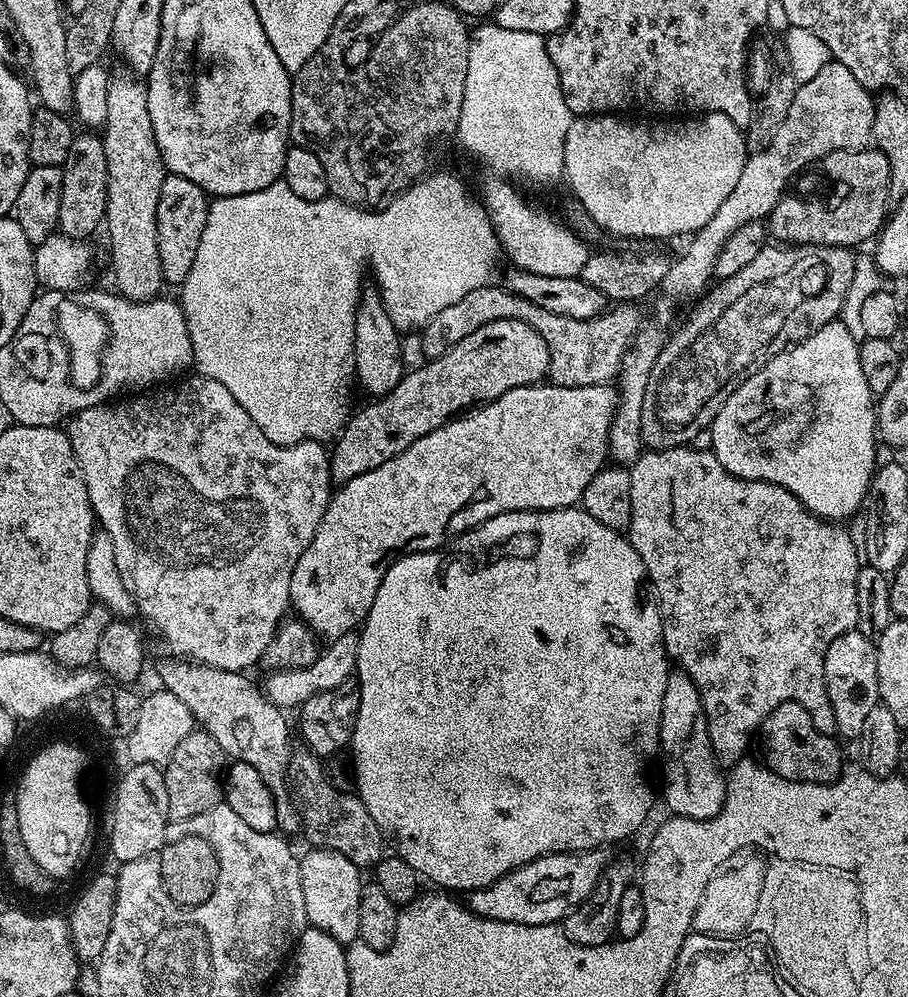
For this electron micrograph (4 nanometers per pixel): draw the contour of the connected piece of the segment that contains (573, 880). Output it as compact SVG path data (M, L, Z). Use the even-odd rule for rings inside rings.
M589 850L575 854L552 852L549 856L539 856L524 867L500 876L498 882L467 893L466 907L475 916L487 920L514 922L526 926L559 925L564 917L575 912L594 890L606 867L606 859L604 860L602 853L600 850Z

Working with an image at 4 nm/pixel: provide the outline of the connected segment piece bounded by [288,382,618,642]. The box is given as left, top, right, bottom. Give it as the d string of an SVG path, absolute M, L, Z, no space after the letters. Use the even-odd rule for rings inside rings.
M551 382L527 384L521 388L506 390L497 400L489 400L487 404L461 415L455 420L449 420L438 430L418 438L414 446L410 446L402 454L390 458L382 466L372 468L366 474L358 474L350 482L339 485L331 493L328 508L324 512L322 522L302 558L298 558L298 566L294 566L294 574L290 578L290 594L288 599L291 607L296 608L295 615L308 625L312 635L324 642L331 642L357 626L363 625L368 616L370 606L378 594L378 586L382 586L382 578L388 572L388 567L401 556L411 556L413 552L433 552L449 539L450 534L467 532L469 528L486 522L503 512L549 512L552 508L571 508L581 503L586 486L590 486L590 478L598 474L605 467L606 457L609 455L608 435L612 429L612 419L616 417L618 407L618 392L611 383L591 384L581 388L563 388Z

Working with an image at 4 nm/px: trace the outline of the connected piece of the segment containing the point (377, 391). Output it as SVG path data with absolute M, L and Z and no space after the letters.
M361 295L356 306L356 325L354 326L354 346L352 347L352 363L354 365L354 380L369 392L369 397L385 396L406 375L404 368L404 352L400 349L401 329L394 326L388 316L379 295Z

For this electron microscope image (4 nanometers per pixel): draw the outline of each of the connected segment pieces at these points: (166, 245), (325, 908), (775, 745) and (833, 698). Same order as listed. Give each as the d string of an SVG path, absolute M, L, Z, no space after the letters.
M165 175L162 190L158 190L158 262L162 266L164 284L182 286L190 274L190 266L194 266L194 258L198 255L198 246L202 242L202 230L208 221L210 200L205 192L190 178Z
M313 847L312 852L299 857L300 881L302 894L306 898L306 914L308 923L313 928L320 928L345 946L359 937L358 910L365 881L360 880L362 869L348 858L330 848Z
M782 702L758 729L760 744L764 747L763 763L774 774L803 784L833 784L842 775L840 748L827 732L819 732L812 724L810 714L798 702Z
M858 630L844 632L828 644L824 655L824 685L834 710L836 732L839 735L859 737L866 723L866 714L878 702L878 658L873 637L863 636Z

